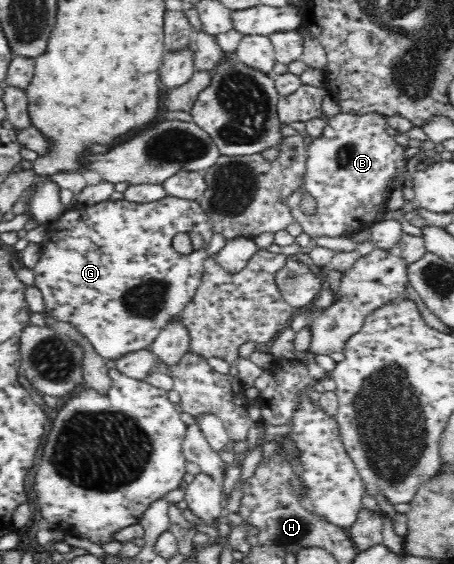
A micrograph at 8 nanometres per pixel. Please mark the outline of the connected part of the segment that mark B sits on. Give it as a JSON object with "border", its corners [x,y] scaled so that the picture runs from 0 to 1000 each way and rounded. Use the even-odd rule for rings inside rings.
{"border":[[[835,199],[813,202],[744,200],[718,209],[720,220],[711,234],[685,248],[678,259],[678,280],[674,287],[672,337],[643,344],[634,351],[634,363],[650,392],[663,397],[667,411],[681,415],[687,426],[703,420],[751,420],[780,413],[789,404],[819,401],[830,390],[830,379],[848,371],[848,358],[857,333],[852,323],[896,305],[883,305],[892,294],[890,277],[899,264],[885,250],[855,236],[861,227],[857,207]],[[685,348],[694,358],[694,372],[685,379],[672,379],[667,372],[667,351]]]}

